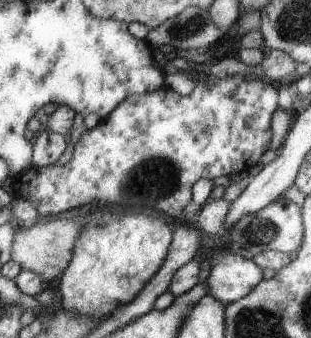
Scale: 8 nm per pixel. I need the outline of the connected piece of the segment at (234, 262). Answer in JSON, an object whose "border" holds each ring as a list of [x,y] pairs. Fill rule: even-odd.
{"border":[[[216,248],[208,259],[212,268],[206,279],[207,293],[224,304],[241,300],[263,280],[263,269],[256,262],[231,249]]]}

